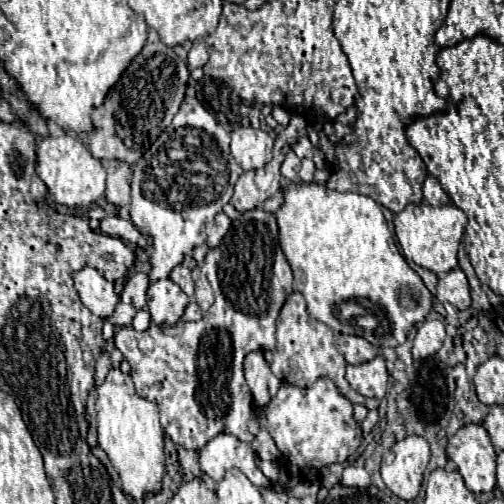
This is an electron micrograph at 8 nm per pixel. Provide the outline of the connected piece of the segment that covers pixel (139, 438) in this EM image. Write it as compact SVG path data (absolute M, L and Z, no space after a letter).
M110 369L106 381L98 387L96 399L96 413L98 413L98 445L106 451L112 467L118 471L122 481L122 491L132 499L144 499L146 495L154 495L162 491L162 479L166 475L164 465L164 429L158 419L158 407L152 401L146 401L136 395L134 383L130 375L124 375L120 369Z

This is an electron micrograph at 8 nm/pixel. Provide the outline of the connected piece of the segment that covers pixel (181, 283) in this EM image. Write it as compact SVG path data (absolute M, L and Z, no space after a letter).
M182 265L174 267L172 273L170 273L170 279L172 279L188 297L194 295L194 281L192 281L192 277L190 277L190 269L188 269L188 267L182 267Z

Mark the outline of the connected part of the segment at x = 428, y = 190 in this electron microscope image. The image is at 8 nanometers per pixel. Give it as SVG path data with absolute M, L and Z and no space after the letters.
M428 175L424 185L422 185L422 193L424 193L424 199L432 205L432 207L440 207L440 205L448 205L450 203L450 197L446 195L446 191L440 187L440 183Z

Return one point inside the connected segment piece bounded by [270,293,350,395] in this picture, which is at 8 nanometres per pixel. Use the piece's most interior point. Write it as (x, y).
(305, 350)

